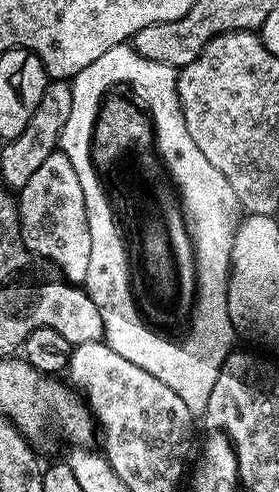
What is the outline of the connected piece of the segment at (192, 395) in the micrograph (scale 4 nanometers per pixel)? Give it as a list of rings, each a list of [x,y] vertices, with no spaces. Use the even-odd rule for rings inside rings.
[[[130,44],[110,48],[110,52],[98,56],[94,64],[82,68],[82,72],[71,78],[70,117],[66,119],[66,128],[62,128],[58,150],[66,156],[66,160],[70,160],[70,164],[74,164],[74,172],[78,172],[78,184],[82,184],[82,196],[86,200],[90,265],[86,267],[82,289],[100,313],[104,325],[103,341],[114,348],[118,356],[130,360],[130,364],[138,364],[138,368],[146,368],[147,372],[178,392],[183,403],[193,412],[202,412],[206,408],[206,400],[210,400],[210,388],[214,388],[214,380],[218,380],[222,364],[234,350],[234,331],[228,315],[228,271],[232,268],[232,237],[236,235],[238,225],[238,203],[226,176],[222,176],[222,172],[218,172],[206,156],[202,156],[202,151],[198,144],[194,144],[186,128],[176,91],[177,73],[177,67],[138,56]],[[123,82],[133,86],[144,97],[143,105],[150,111],[156,152],[174,183],[184,220],[188,223],[188,234],[192,237],[196,257],[196,301],[190,315],[192,331],[181,342],[163,338],[160,335],[163,333],[153,329],[137,307],[132,294],[126,238],[102,181],[101,171],[96,170],[92,163],[92,133],[100,104],[111,91],[108,90],[111,86],[120,86]]]

